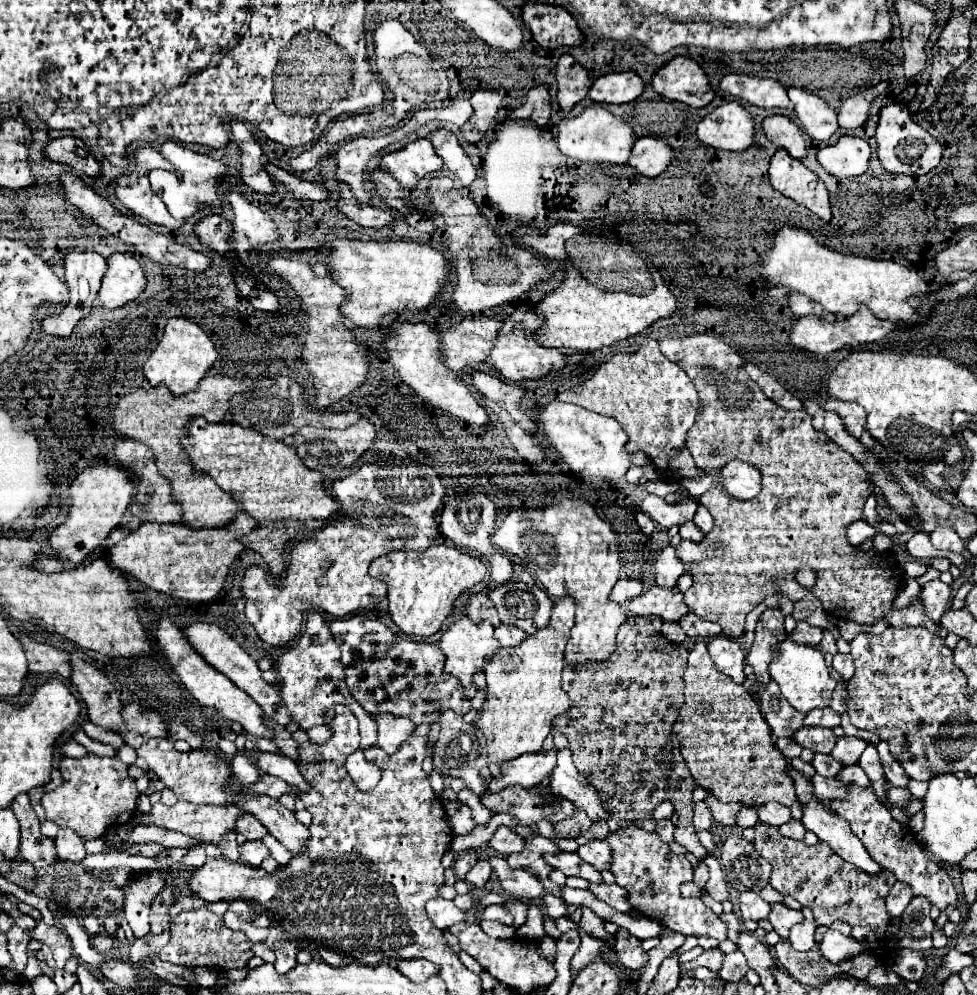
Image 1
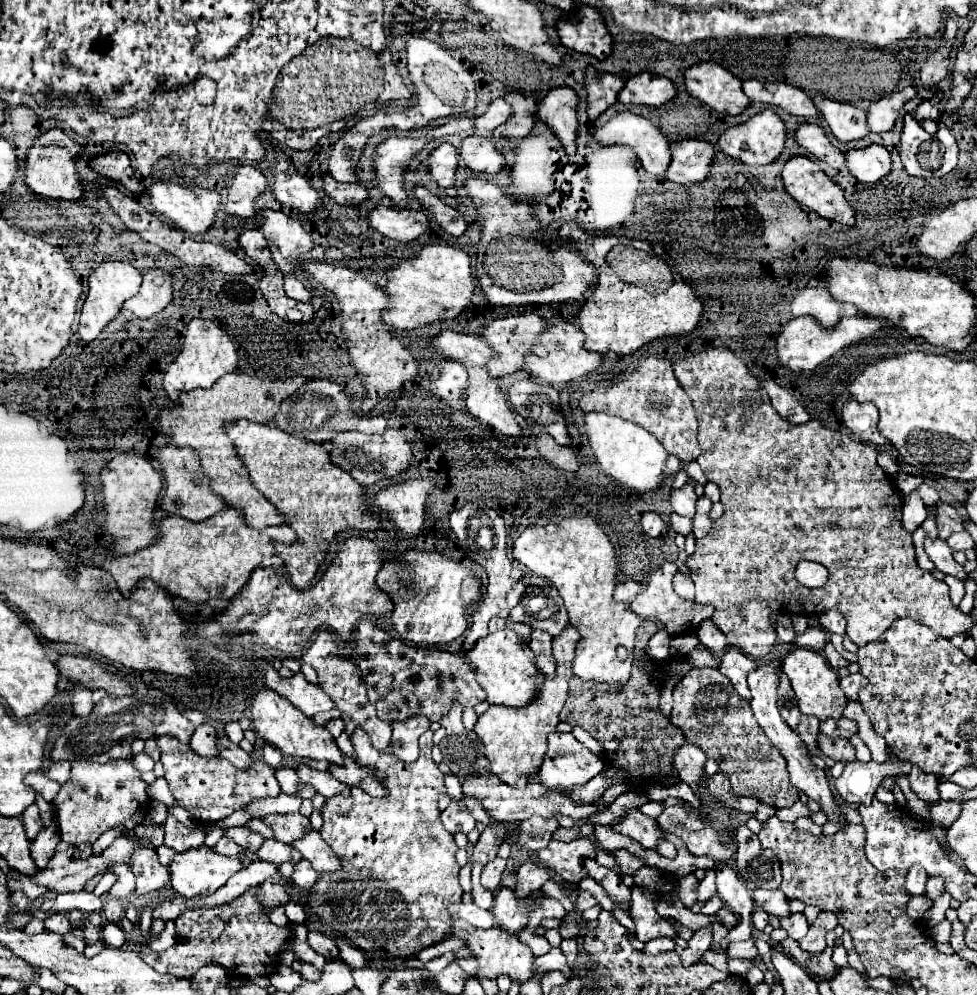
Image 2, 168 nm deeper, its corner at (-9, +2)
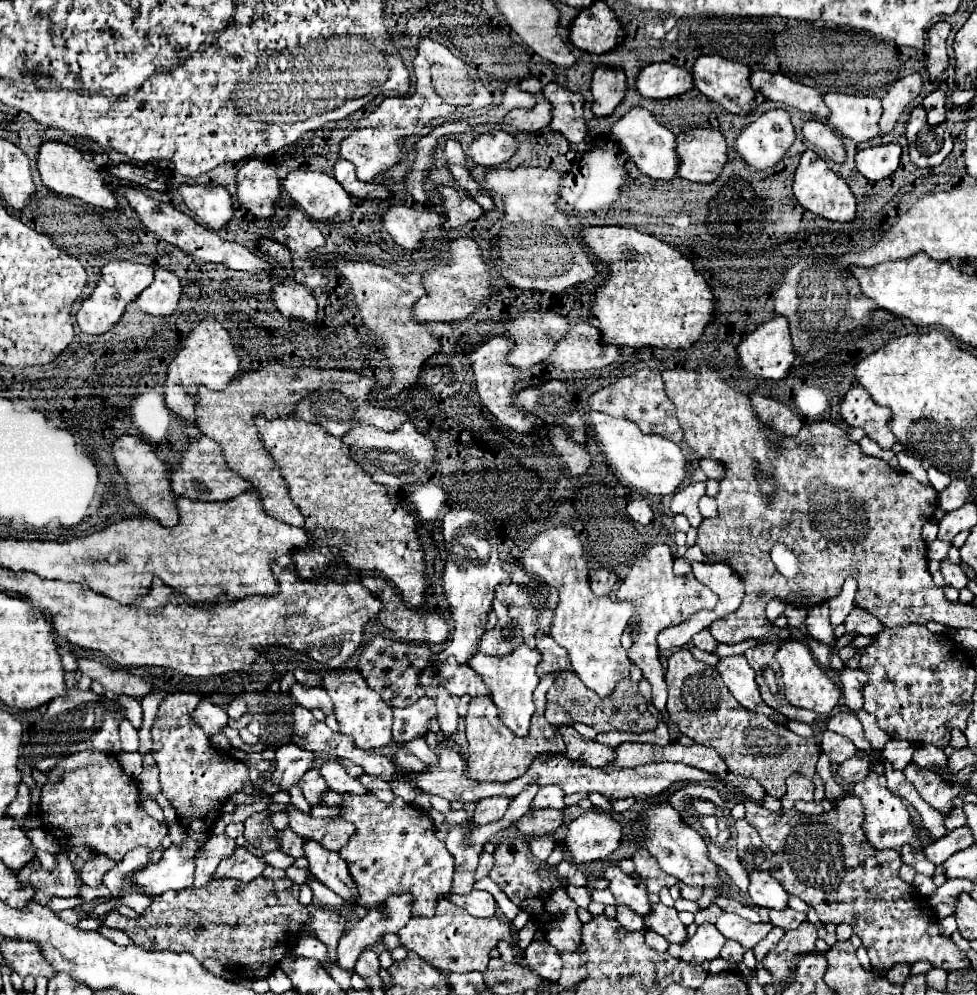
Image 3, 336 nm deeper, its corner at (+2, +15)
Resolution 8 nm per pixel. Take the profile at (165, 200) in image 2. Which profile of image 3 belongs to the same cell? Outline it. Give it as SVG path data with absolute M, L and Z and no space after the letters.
M178 185L186 207L208 227L222 229L234 217L234 201L224 187L218 185Z

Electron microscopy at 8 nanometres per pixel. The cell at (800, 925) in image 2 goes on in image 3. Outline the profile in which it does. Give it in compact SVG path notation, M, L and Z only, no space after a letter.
M782 909L782 911L770 911L770 923L772 925L778 925L778 927L782 927L782 929L796 929L802 921L806 919L806 915L804 913L798 913L798 911L794 911L794 909Z

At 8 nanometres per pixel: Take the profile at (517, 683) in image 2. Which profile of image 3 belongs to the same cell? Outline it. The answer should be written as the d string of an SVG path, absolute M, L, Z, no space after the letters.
M520 645L518 649L496 657L496 655L484 655L484 653L474 653L468 661L468 665L482 675L486 687L490 689L490 697L500 709L500 717L508 729L512 729L516 735L526 735L530 727L530 717L534 715L534 703L532 703L532 691L538 685L538 675L536 675L536 663L540 661L540 651L530 649L528 645Z

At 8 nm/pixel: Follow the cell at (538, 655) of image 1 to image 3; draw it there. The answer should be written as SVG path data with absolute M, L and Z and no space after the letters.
M552 673L544 675L534 691L534 703L536 703L536 715L532 717L532 725L526 737L516 737L502 721L496 705L490 703L490 697L476 697L468 705L466 715L466 737L468 737L468 753L466 753L466 767L468 775L474 781L512 781L520 777L532 763L532 759L544 755L544 753L562 753L564 741L554 725L546 723L544 719L544 707L546 707L546 691L552 687L554 677Z

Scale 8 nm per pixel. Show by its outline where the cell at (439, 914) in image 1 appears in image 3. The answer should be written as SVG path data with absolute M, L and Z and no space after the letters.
M472 891L468 895L450 893L448 897L450 897L450 901L454 905L462 907L472 917L494 917L496 911L498 911L498 905L496 905L494 897L490 893L486 893L486 891Z

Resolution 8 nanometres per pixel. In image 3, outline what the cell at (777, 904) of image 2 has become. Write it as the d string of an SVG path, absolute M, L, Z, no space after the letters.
M752 871L750 873L750 887L748 887L750 899L758 907L768 907L768 909L786 909L788 893L784 887L768 873L768 871Z

